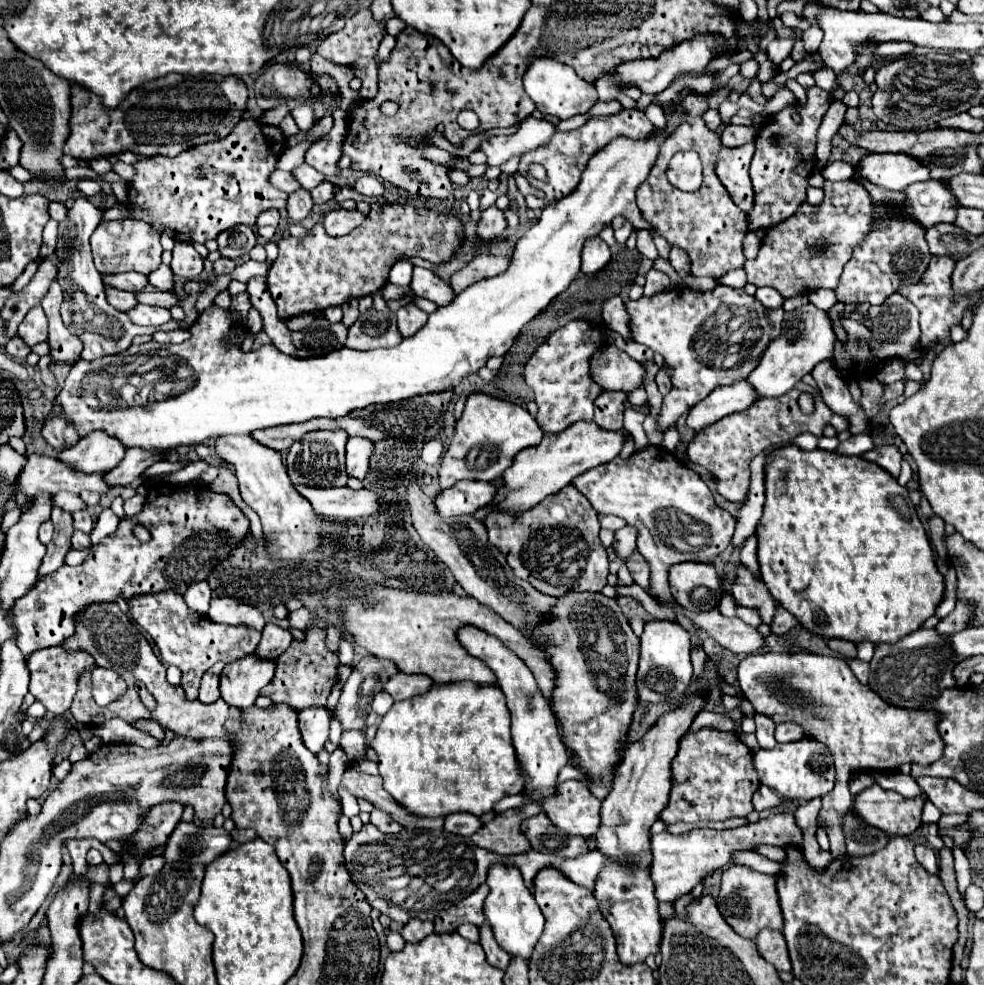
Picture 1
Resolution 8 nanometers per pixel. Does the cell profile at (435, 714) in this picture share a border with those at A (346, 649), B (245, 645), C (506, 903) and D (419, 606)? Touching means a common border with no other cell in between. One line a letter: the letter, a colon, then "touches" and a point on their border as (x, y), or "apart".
A: apart
B: apart
C: apart
D: touches (466, 680)

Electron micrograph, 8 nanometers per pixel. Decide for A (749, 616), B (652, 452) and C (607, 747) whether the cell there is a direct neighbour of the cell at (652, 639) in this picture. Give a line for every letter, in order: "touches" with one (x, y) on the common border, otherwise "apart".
A: apart
B: touches (684, 629)
C: touches (637, 669)

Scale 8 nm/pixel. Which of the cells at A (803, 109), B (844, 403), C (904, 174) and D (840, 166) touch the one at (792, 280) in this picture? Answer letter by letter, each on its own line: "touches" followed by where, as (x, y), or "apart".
A: touches (785, 218)
B: apart
C: touches (856, 181)
D: touches (839, 180)

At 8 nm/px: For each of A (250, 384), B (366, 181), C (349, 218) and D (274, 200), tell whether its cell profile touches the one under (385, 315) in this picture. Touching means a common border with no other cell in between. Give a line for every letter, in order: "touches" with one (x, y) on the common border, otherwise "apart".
A: touches (374, 348)
B: apart
C: apart
D: apart

